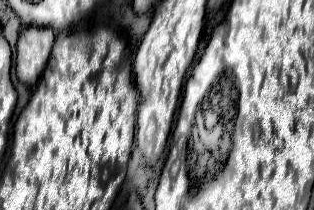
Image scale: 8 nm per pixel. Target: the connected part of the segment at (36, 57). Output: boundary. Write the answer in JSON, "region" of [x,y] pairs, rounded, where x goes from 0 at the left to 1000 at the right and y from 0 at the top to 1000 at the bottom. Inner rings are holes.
{"region":[[[89,124],[70,143],[57,181],[57,286],[51,286],[51,362],[64,390],[89,410],[108,410],[121,390],[159,276],[166,210],[172,210],[166,133]]]}

